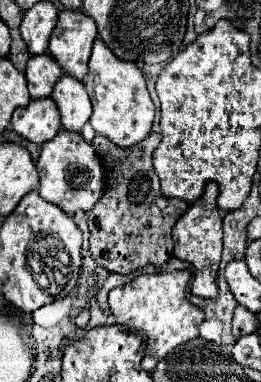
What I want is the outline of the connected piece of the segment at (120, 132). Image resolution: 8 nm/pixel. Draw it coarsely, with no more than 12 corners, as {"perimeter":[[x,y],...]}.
{"perimeter":[[94,40],[84,86],[96,134],[128,148],[152,132],[142,70]]}

